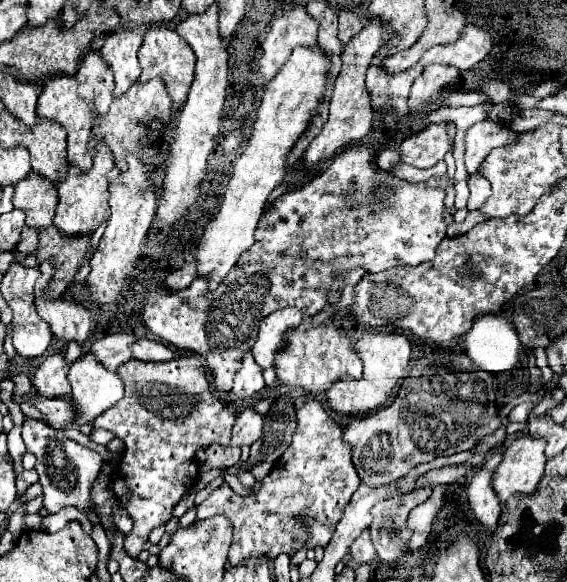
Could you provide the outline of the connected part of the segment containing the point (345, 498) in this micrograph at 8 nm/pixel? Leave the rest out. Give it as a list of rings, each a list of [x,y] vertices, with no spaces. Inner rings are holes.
[[[319,398],[307,400],[297,410],[297,422],[299,426],[293,442],[279,462],[275,462],[257,494],[239,496],[223,484],[197,508],[197,520],[225,514],[233,522],[233,544],[229,550],[231,566],[241,564],[249,556],[277,558],[281,552],[293,554],[303,542],[307,542],[309,548],[327,546],[345,506],[361,486],[361,478],[353,466],[353,448],[343,440],[343,428]],[[291,538],[297,538],[297,546],[291,544]]]

